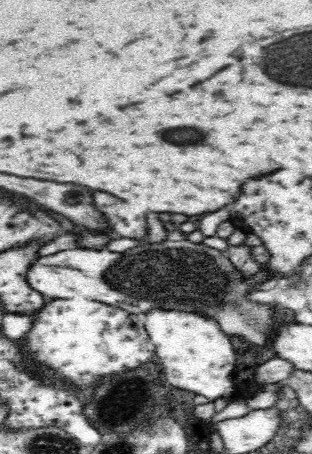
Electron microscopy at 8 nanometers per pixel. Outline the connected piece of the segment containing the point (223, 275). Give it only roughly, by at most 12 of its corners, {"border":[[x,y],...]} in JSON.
{"border":[[178,237],[39,255],[28,286],[140,315],[209,311],[265,346],[273,307],[223,251]]}

